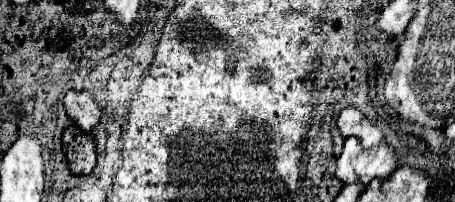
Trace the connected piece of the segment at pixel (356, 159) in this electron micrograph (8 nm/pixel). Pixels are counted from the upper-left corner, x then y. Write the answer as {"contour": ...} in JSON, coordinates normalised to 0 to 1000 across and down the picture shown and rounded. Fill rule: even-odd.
{"contour":[[[769,673],[760,683],[756,743],[738,802],[738,861],[752,911],[765,911],[769,891],[796,891],[804,921],[804,901],[818,881],[848,881],[875,832],[875,812],[875,762],[857,713],[800,733],[787,683]]]}

